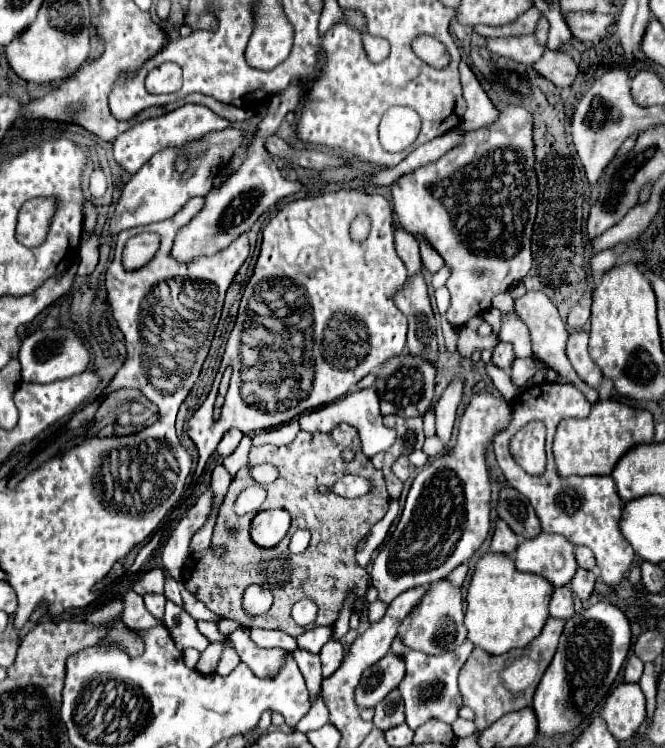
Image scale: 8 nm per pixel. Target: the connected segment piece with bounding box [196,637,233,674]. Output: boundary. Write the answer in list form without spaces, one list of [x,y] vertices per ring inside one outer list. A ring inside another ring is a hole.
[[[228,637],[224,642],[210,643],[207,649],[201,653],[196,669],[203,674],[214,673],[221,654],[227,647],[233,647]]]

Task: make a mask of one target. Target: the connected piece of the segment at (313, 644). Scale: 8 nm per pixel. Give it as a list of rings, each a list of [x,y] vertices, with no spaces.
[[[333,625],[329,627],[313,627],[309,631],[305,631],[301,637],[297,637],[299,641],[299,649],[307,649],[313,653],[319,653],[321,647],[333,637]]]

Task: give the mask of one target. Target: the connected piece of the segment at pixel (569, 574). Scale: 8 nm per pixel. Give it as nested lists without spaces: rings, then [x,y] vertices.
[[[541,531],[531,539],[523,539],[515,551],[519,571],[547,577],[555,587],[569,585],[575,571],[575,545],[563,535]]]

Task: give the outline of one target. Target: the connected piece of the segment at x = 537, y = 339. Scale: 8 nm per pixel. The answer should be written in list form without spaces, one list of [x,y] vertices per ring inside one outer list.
[[[527,291],[523,297],[519,297],[519,299],[515,301],[515,311],[517,311],[517,315],[525,321],[527,329],[529,329],[529,333],[531,333],[531,343],[533,343],[533,355],[535,355],[535,359],[543,361],[543,363],[545,363],[549,369],[553,369],[559,377],[563,377],[565,381],[573,383],[573,385],[587,397],[589,403],[595,403],[595,401],[599,399],[597,391],[595,391],[593,387],[589,387],[589,385],[573,371],[573,367],[571,367],[571,363],[569,363],[569,359],[567,359],[565,345],[567,345],[569,333],[567,333],[567,327],[565,327],[565,323],[561,321],[561,317],[559,317],[559,313],[557,313],[557,307],[551,303],[551,299],[549,299],[545,293],[541,293],[541,291]]]

